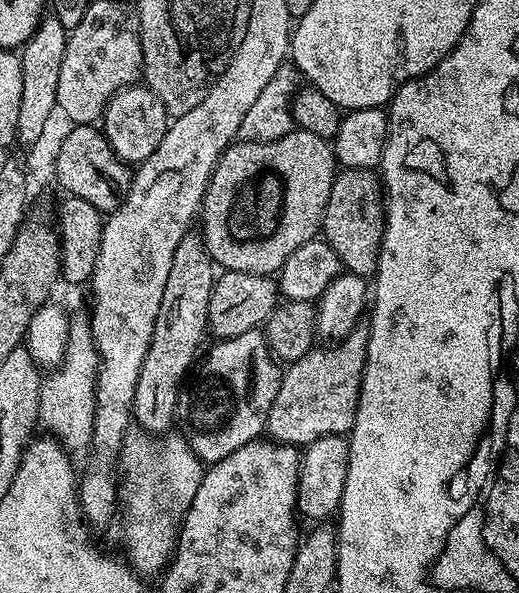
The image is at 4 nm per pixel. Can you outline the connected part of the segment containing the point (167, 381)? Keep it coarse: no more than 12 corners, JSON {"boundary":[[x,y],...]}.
{"boundary":[[202,235],[173,254],[131,415],[176,423],[209,332],[217,265]]}

